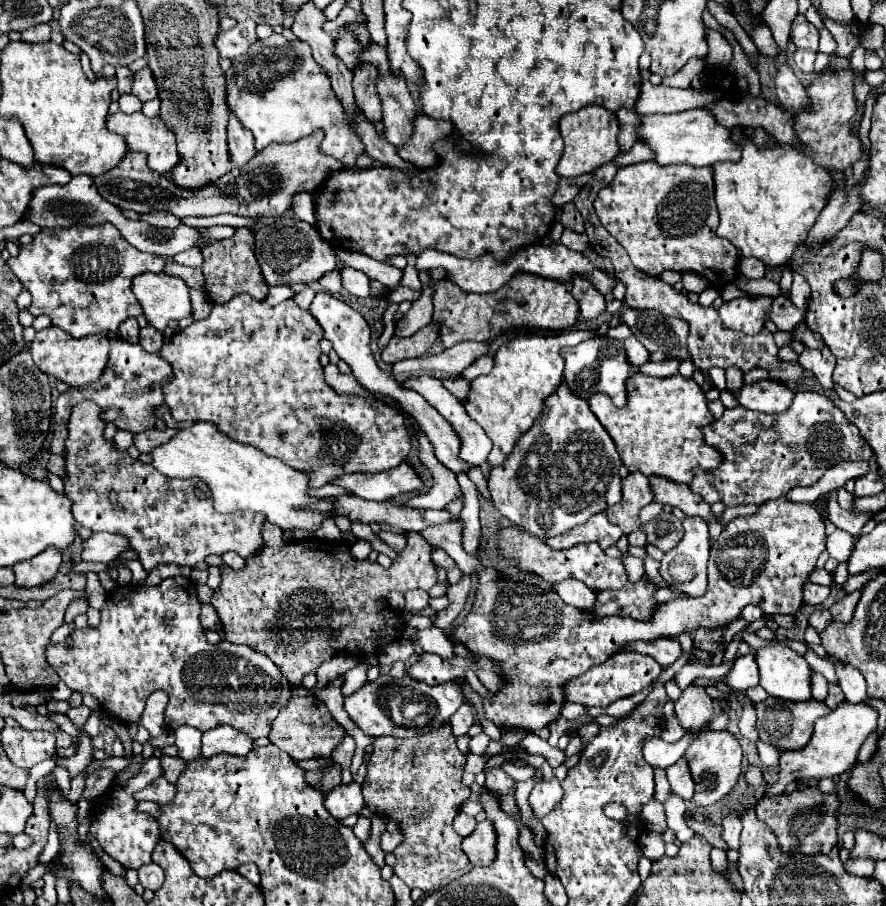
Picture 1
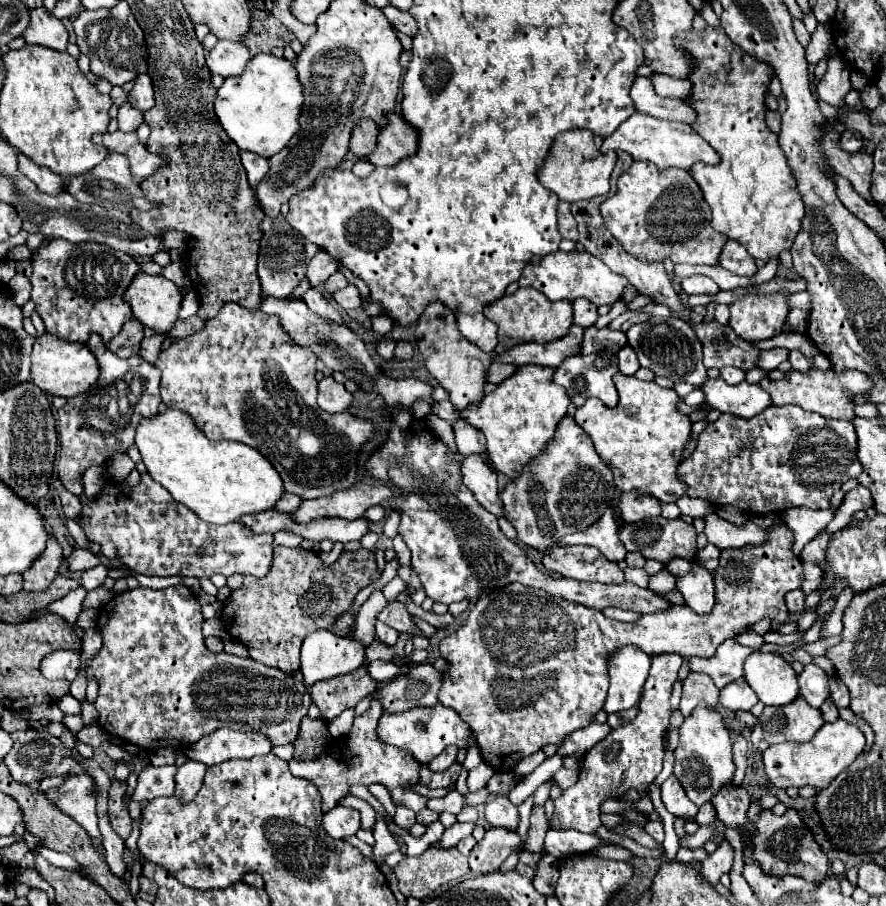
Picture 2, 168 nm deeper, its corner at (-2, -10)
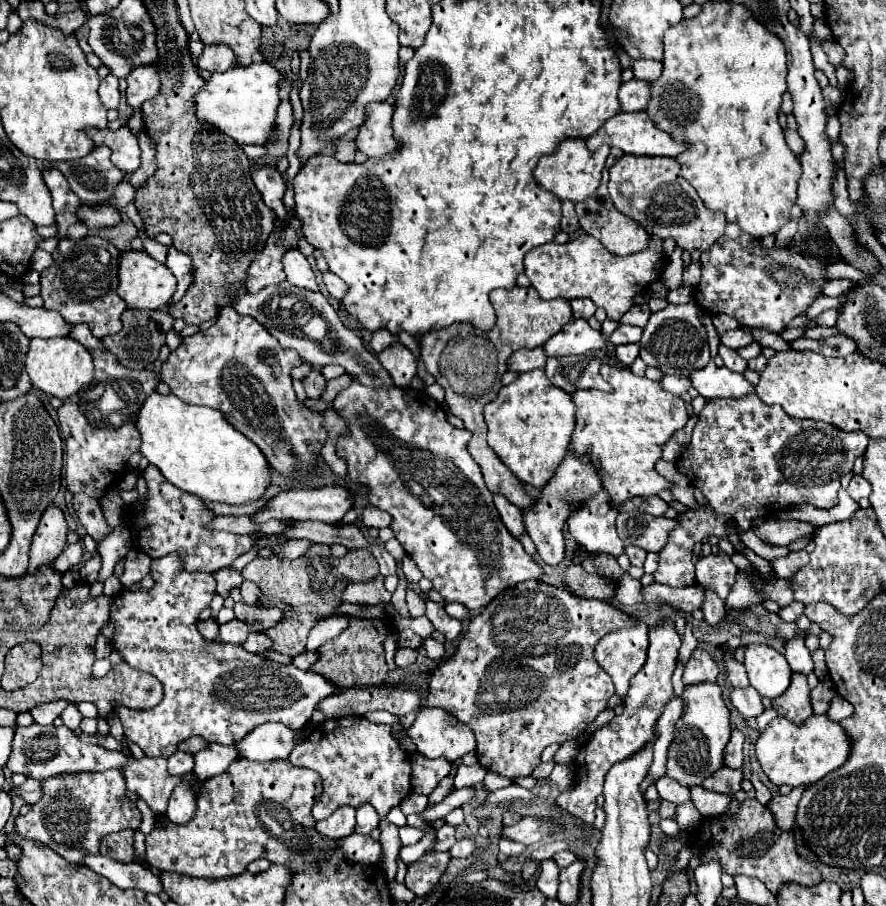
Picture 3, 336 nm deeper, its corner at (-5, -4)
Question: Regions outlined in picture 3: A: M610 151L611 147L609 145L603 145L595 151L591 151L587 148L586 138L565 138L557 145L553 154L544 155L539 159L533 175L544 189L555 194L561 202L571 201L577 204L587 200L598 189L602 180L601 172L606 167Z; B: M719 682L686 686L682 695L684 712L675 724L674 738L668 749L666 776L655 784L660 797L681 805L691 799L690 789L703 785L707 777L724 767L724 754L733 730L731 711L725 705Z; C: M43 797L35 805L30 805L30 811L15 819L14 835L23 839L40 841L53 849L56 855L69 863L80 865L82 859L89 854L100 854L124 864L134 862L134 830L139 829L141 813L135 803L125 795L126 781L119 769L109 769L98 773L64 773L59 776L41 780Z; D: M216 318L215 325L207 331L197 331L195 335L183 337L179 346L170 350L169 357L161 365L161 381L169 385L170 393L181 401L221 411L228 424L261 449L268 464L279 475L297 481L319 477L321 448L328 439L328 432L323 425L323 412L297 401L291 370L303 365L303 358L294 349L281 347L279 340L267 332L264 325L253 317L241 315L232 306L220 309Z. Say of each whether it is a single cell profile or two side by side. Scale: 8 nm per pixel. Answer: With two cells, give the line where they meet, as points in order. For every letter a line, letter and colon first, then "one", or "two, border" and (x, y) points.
A: one
B: two, border (666, 776), (678, 782), (689, 789)
C: two, border (133, 830), (125, 828), (122, 831), (107, 834), (100, 842), (100, 853)
D: one

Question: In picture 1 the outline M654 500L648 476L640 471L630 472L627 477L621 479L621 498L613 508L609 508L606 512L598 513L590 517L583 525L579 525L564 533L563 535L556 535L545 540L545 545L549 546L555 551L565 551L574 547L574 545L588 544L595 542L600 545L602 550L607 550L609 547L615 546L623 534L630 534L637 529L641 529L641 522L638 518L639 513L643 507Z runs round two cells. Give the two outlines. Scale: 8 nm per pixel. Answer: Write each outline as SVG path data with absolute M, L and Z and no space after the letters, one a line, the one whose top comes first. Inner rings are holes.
M633 471L621 479L620 501L605 513L611 524L618 525L623 534L628 535L642 528L639 513L652 500L654 497L648 476L640 471Z
M605 512L590 517L583 525L579 525L564 533L545 540L545 545L555 551L565 551L574 545L595 542L602 550L615 546L622 537L622 529L618 525L611 524Z

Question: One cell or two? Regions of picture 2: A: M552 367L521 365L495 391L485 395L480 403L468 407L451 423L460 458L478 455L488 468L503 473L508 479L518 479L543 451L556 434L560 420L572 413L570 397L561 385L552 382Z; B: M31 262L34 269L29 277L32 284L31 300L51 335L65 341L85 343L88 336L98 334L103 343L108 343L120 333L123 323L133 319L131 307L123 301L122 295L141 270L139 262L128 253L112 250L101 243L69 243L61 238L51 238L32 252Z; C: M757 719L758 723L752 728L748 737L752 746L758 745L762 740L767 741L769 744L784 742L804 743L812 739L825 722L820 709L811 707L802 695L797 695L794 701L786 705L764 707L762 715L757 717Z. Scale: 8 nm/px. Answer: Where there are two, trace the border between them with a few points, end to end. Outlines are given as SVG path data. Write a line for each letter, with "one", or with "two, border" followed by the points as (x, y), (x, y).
A: two, border (461, 415), (484, 436), (486, 450), (494, 469)
B: one
C: one

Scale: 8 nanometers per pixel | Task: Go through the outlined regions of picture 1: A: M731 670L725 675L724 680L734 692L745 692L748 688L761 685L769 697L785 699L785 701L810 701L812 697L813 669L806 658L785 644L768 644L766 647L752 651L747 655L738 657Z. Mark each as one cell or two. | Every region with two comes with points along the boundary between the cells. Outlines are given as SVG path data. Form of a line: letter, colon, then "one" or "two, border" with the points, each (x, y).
A: two, border (754, 651), (755, 661), (759, 670), (759, 683)

